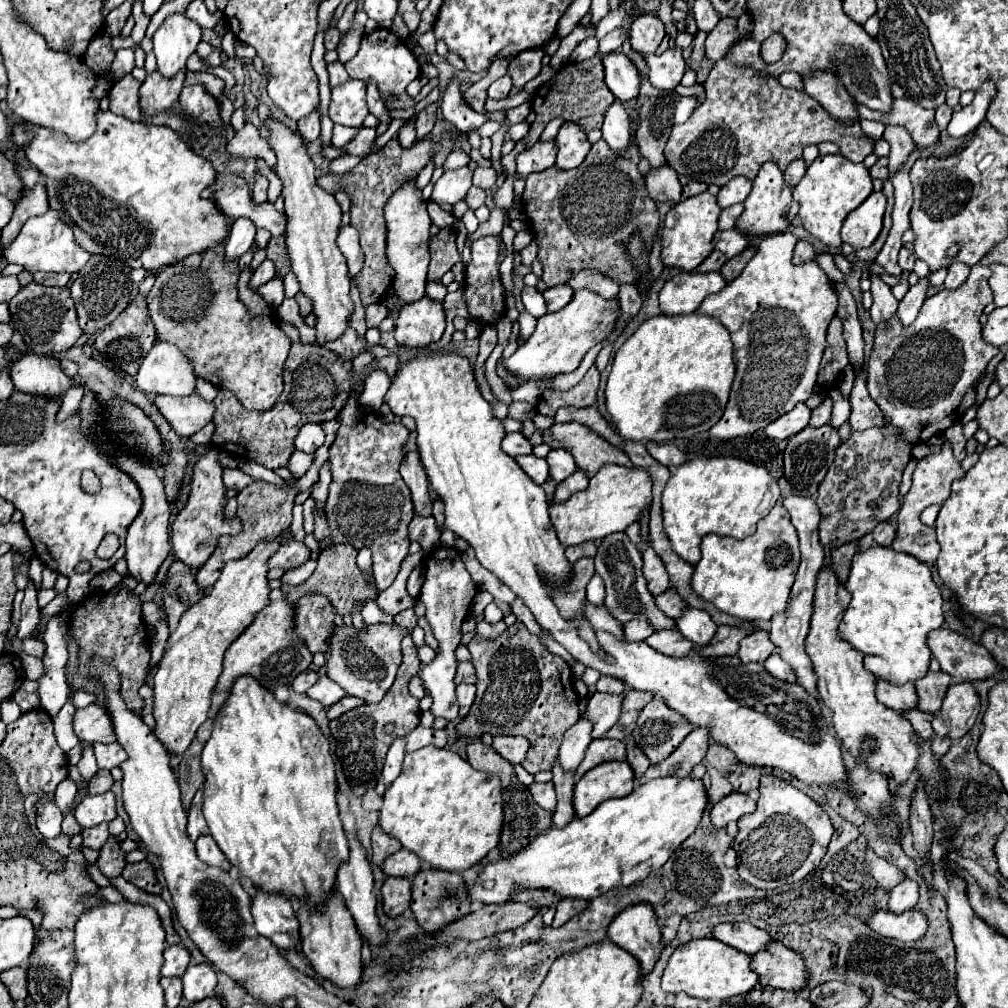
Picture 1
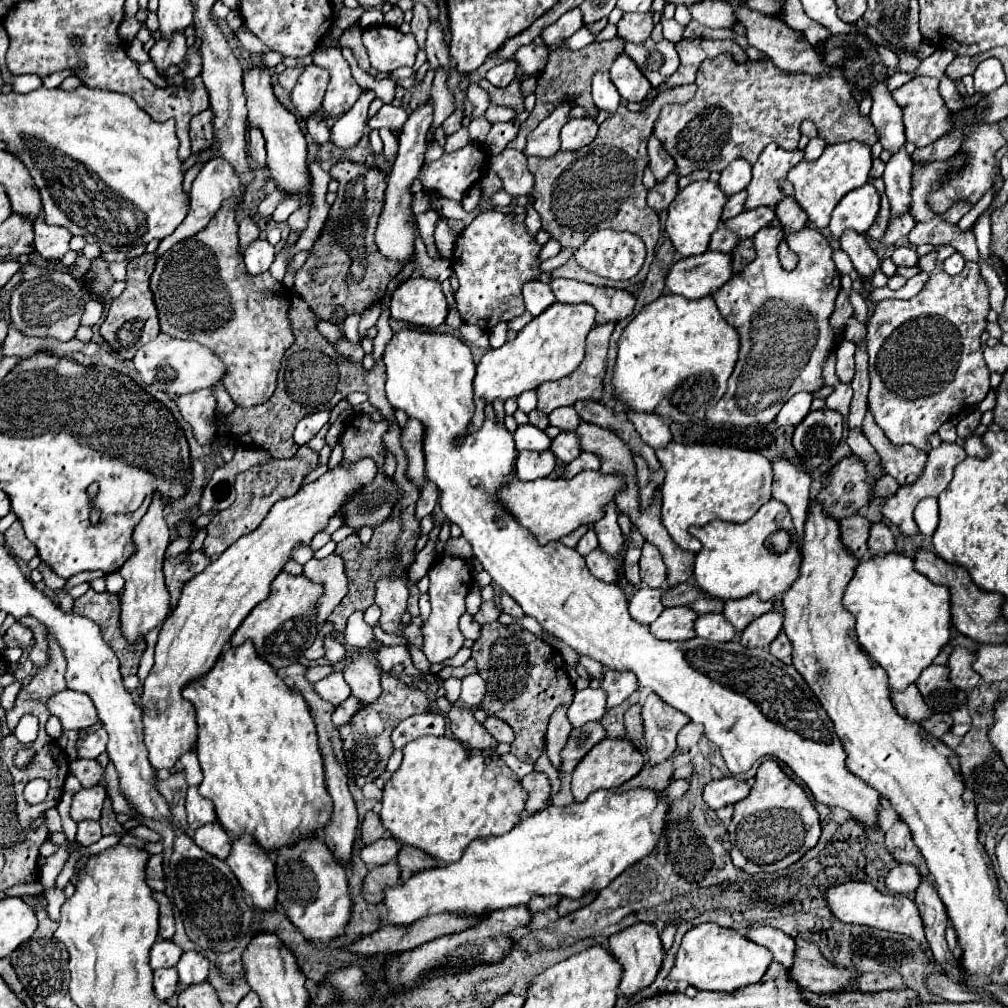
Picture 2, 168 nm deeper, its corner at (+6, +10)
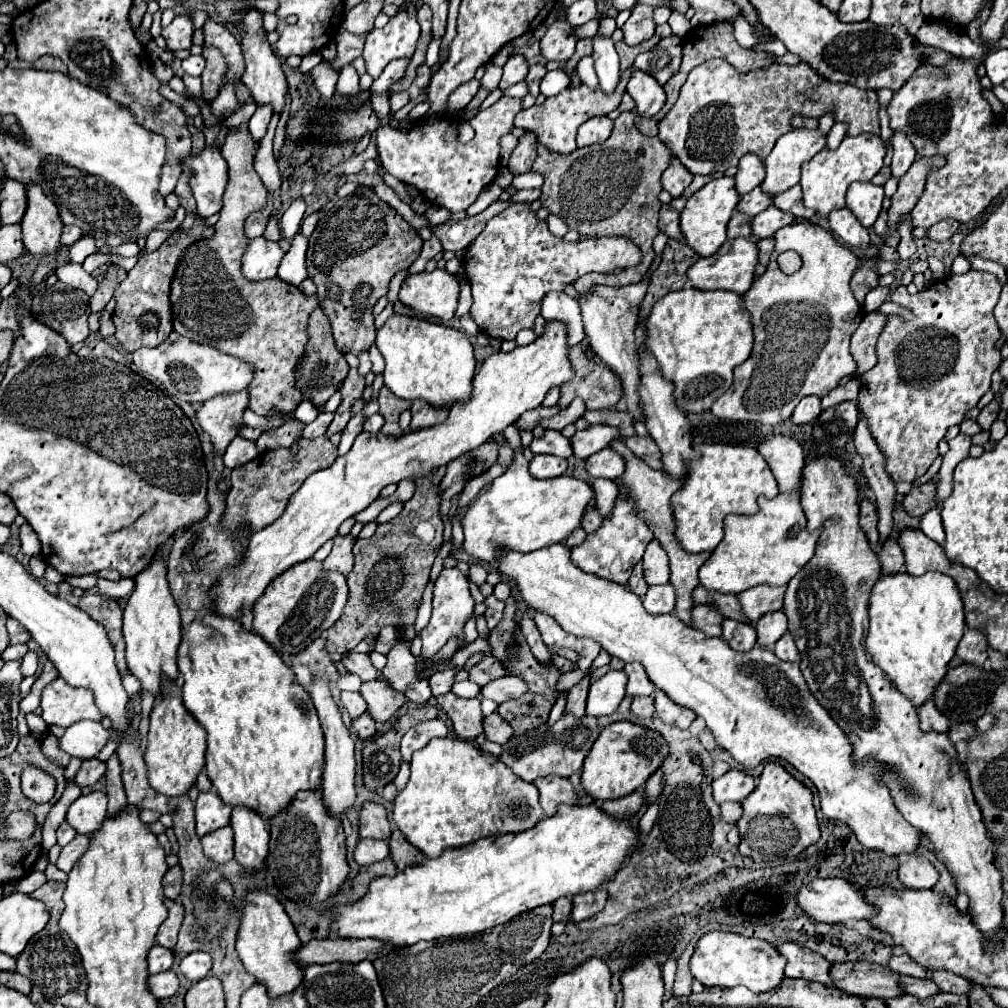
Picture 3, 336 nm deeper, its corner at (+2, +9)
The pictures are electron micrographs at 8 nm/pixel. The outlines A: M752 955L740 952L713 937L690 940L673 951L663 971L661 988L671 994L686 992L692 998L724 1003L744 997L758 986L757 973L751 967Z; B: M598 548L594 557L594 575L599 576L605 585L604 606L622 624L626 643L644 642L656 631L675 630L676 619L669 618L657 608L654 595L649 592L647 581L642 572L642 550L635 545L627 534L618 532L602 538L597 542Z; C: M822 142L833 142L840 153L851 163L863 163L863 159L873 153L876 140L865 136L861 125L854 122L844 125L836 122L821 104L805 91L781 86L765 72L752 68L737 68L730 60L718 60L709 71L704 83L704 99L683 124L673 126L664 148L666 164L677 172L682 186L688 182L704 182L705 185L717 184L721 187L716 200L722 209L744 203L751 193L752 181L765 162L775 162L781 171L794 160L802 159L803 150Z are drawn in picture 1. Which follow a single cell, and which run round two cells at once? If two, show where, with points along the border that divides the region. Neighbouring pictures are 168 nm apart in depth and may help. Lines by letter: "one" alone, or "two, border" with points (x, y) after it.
A: one
B: two, border (622, 625), (629, 618), (643, 616), (655, 631)
C: two, border (751, 181), (744, 176), (737, 175), (729, 179), (722, 187)

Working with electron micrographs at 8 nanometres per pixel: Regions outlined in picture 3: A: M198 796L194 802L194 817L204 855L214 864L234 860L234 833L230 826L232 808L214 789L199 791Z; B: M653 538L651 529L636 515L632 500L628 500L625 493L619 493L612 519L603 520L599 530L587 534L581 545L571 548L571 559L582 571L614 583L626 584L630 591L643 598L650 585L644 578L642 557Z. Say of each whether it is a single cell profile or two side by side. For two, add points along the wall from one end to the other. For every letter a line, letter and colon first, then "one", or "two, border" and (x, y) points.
A: two, border (229, 825), (226, 824), (211, 830), (200, 837)
B: two, border (641, 560), (633, 566), (626, 584)

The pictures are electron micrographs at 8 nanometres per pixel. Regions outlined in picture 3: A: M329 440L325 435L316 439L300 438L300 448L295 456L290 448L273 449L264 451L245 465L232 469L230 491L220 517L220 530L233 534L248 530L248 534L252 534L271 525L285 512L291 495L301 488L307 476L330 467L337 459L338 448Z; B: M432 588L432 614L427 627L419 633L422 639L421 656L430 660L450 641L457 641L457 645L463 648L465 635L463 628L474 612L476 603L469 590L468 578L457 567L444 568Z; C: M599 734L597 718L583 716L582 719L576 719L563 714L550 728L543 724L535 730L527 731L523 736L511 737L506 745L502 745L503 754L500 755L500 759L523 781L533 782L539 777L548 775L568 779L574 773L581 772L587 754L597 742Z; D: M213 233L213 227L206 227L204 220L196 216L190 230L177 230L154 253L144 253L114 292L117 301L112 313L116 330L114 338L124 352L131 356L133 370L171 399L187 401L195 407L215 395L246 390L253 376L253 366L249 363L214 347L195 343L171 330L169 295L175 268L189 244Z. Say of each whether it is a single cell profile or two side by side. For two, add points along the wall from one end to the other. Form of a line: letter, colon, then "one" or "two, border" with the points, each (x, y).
A: one
B: one
C: one
D: two, border (172, 332), (158, 344), (150, 347), (140, 346), (130, 355)

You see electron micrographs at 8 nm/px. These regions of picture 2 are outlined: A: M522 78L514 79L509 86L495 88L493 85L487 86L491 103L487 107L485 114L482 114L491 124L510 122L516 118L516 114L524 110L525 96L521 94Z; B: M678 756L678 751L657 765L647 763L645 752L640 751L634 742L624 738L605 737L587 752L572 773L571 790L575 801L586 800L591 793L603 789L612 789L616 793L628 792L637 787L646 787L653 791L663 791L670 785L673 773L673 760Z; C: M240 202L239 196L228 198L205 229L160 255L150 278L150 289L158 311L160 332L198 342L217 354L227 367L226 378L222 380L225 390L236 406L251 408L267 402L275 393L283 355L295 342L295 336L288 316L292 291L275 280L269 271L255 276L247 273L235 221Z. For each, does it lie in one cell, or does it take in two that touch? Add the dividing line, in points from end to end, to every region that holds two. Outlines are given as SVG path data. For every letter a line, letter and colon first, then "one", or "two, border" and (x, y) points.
A: two, border (491, 103), (509, 105), (516, 113)
B: two, border (646, 762), (637, 773), (613, 789)
C: one

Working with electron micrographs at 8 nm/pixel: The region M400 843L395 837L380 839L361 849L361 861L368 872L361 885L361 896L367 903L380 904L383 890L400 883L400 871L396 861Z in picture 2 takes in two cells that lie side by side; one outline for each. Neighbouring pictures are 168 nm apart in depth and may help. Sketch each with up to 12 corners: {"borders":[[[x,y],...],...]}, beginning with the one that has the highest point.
{"borders":[[[380,839],[361,849],[361,861],[371,869],[396,861],[400,843]],[[397,861],[368,869],[361,885],[367,903],[380,904],[383,890],[400,883]]]}

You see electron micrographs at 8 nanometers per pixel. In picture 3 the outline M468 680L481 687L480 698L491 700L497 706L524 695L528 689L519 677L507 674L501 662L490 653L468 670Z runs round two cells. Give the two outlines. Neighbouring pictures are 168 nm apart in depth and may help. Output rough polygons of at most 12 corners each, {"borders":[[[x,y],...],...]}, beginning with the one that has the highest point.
{"borders":[[[490,653],[468,670],[468,680],[484,687],[507,675]],[[507,674],[481,687],[478,696],[499,706],[524,695],[526,683]]]}

